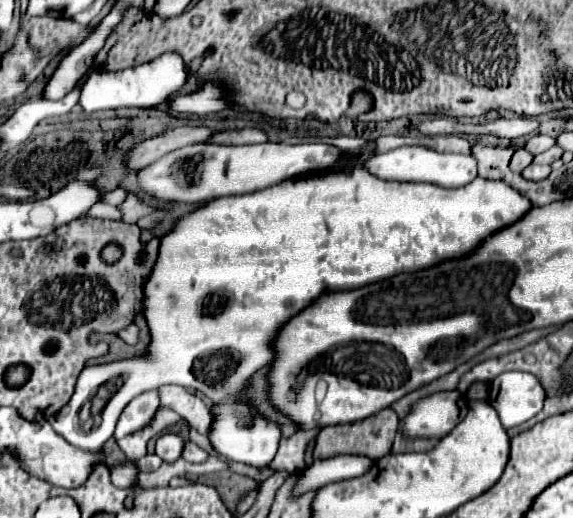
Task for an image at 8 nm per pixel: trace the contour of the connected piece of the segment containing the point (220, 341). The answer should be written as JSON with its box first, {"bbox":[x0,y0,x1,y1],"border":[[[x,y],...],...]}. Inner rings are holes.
{"bbox":[51,151,533,469],"border":[[[369,151],[351,153],[353,159],[349,163],[335,171],[327,171],[325,175],[287,179],[255,193],[215,199],[207,207],[181,219],[179,225],[163,237],[157,265],[151,279],[145,283],[145,319],[151,331],[149,355],[85,367],[71,401],[55,415],[55,421],[51,421],[53,429],[71,445],[97,453],[105,441],[113,437],[115,423],[133,397],[173,383],[193,387],[211,399],[213,423],[207,437],[217,453],[231,461],[263,469],[277,453],[281,427],[259,413],[253,403],[243,399],[241,393],[247,389],[249,379],[275,359],[273,343],[285,323],[289,323],[299,311],[313,305],[327,291],[353,291],[391,279],[399,273],[415,273],[449,259],[467,257],[487,237],[513,225],[533,207],[531,201],[505,181],[477,177],[459,189],[445,189],[433,183],[383,181],[363,169],[363,161],[369,159],[369,155]],[[215,295],[221,301],[213,313],[213,301],[205,299]],[[107,383],[117,385],[117,391],[111,393],[99,421],[91,427],[83,427],[79,417],[81,407]]]}

